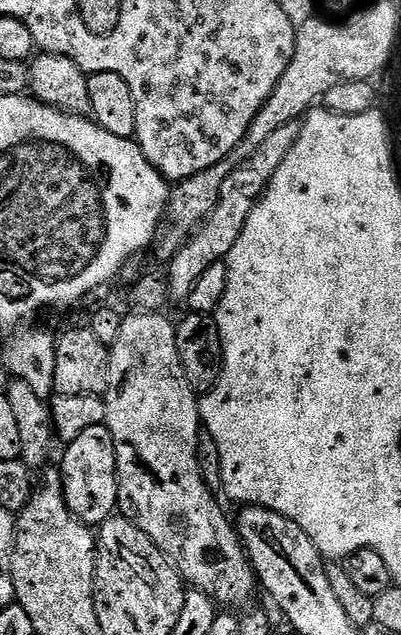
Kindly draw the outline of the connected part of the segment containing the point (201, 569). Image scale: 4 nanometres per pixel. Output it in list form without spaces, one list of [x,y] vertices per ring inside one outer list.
[[[163,312],[128,313],[107,356],[107,392],[102,395],[102,400],[107,417],[105,425],[113,436],[117,456],[117,510],[153,540],[188,587],[205,592],[205,596],[212,598],[220,607],[246,607],[246,602],[257,591],[257,579],[251,569],[251,559],[239,540],[238,529],[219,507],[215,499],[218,497],[207,487],[205,480],[201,480],[197,464],[200,399],[185,376],[185,368],[181,368],[181,356],[177,356],[176,323],[170,322],[165,315]]]

